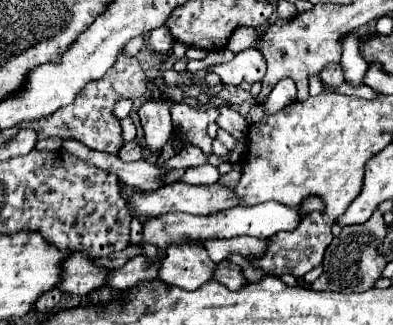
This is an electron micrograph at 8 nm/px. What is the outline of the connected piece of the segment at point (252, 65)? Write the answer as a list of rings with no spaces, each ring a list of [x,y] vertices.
[[[244,50],[230,62],[208,66],[208,72],[218,74],[224,86],[240,86],[242,82],[254,84],[260,82],[266,74],[266,60],[258,50]]]

